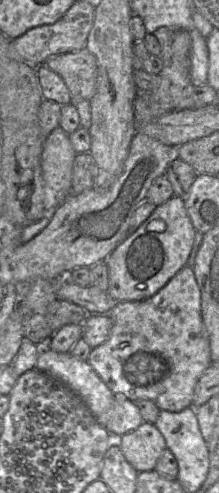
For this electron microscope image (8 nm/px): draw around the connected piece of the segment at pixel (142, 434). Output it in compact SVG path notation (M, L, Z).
M148 422L117 438L124 457L138 472L152 471L167 449L162 433Z

